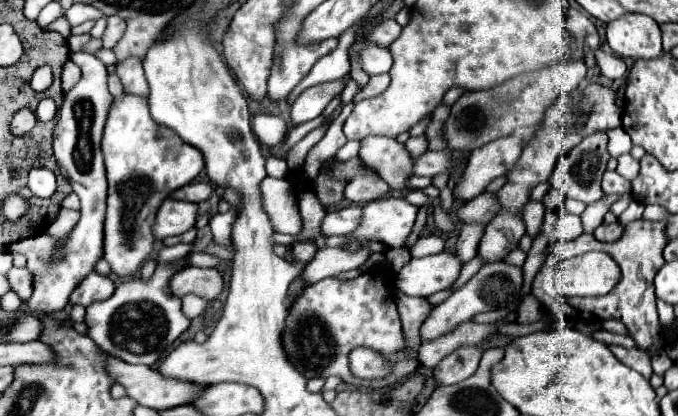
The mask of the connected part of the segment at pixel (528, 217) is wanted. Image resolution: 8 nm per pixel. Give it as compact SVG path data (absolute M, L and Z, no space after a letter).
M527 200L527 204L521 210L521 218L527 226L527 234L529 236L537 236L539 228L543 224L543 214L545 214L545 206L541 202L535 200Z

